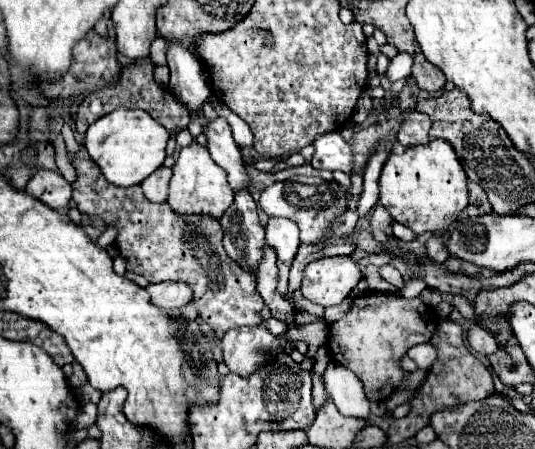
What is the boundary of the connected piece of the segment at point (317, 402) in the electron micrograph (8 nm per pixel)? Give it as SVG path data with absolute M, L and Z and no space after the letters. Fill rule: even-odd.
M310 370L310 374L312 374L312 398L314 398L314 408L318 410L318 408L322 408L324 402L328 400L328 394L326 394L324 384L322 384L322 380L318 378L318 374L314 374L314 370Z

